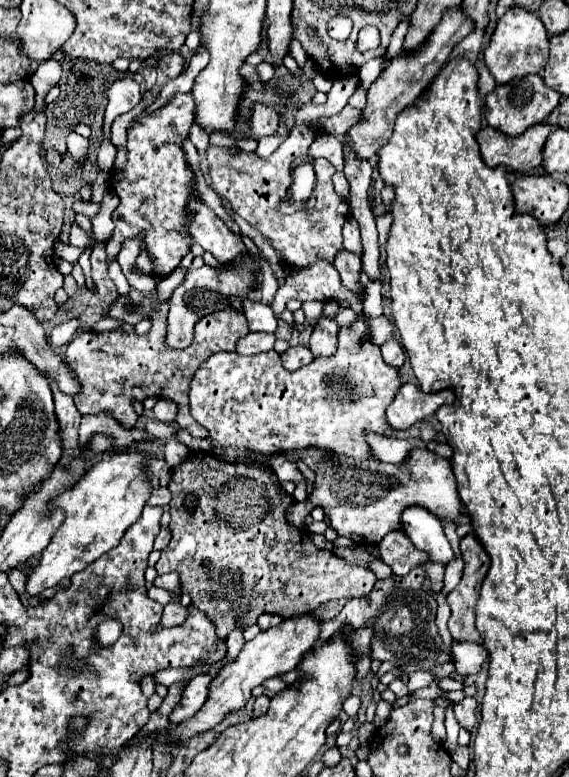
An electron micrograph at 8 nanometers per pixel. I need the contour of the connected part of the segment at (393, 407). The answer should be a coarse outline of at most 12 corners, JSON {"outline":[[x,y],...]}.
{"outline":[[402,385],[386,421],[402,431],[452,405],[452,391],[420,393]]}

